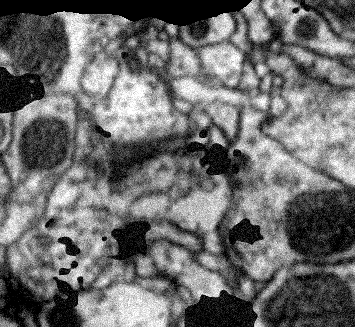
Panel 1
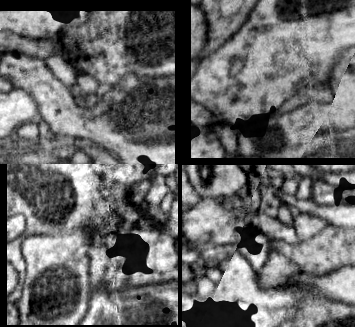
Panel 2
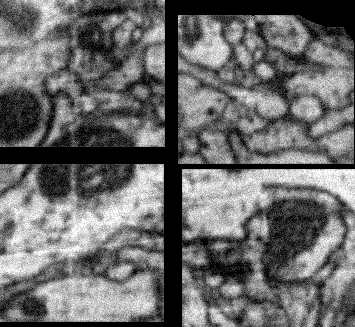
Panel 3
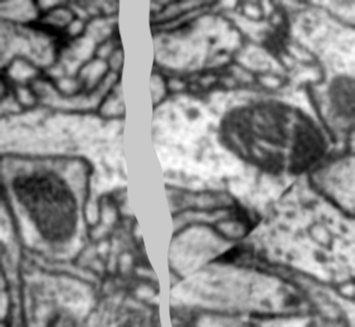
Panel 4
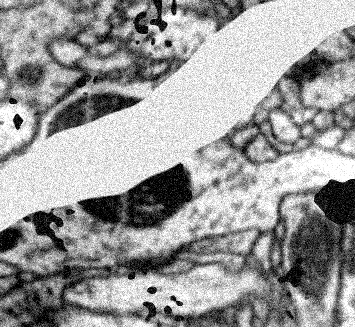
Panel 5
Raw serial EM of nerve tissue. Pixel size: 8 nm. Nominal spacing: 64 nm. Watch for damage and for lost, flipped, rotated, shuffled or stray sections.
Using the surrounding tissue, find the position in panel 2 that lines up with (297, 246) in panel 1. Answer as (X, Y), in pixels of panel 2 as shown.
(136, 51)

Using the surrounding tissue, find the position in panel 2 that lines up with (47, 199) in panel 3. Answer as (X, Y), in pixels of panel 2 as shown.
(281, 31)

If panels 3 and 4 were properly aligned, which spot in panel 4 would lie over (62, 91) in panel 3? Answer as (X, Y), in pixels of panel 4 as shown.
(304, 72)

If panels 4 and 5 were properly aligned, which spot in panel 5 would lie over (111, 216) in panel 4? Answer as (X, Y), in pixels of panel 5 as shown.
(256, 256)

